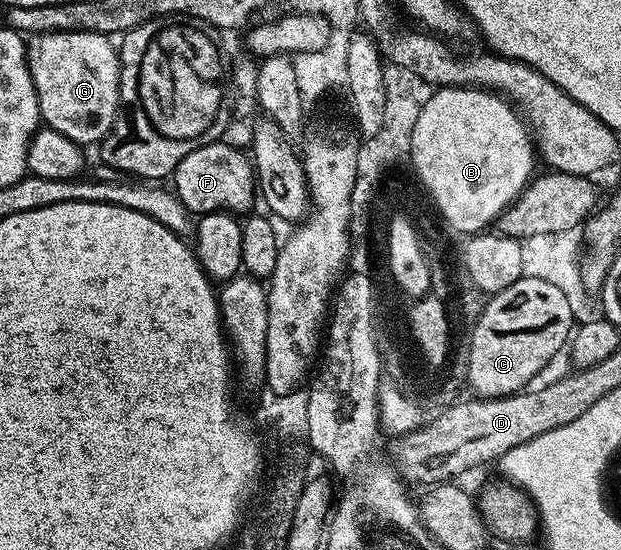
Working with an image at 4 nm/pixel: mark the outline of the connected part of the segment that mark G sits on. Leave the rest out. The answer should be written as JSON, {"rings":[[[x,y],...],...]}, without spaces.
{"rings":[[[58,31],[30,36],[27,68],[37,89],[42,122],[74,143],[102,143],[119,113],[119,65],[116,44],[97,31]]]}

